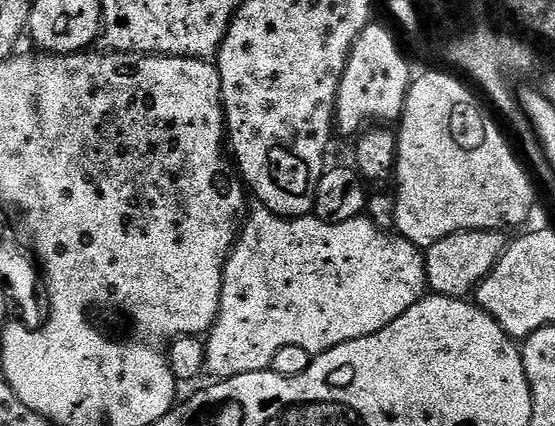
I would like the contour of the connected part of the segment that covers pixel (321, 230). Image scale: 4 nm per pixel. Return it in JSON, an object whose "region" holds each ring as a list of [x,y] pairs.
{"region":[[[263,206],[254,208],[247,213],[238,233],[236,247],[233,248],[224,267],[220,312],[216,315],[216,323],[212,325],[206,336],[206,368],[208,372],[210,370],[216,375],[213,377],[229,380],[238,374],[267,372],[274,362],[274,354],[278,354],[278,350],[282,350],[282,346],[302,346],[302,350],[319,354],[334,346],[342,346],[342,342],[350,342],[358,338],[366,338],[370,334],[378,334],[378,330],[390,326],[390,322],[394,322],[394,318],[406,314],[406,310],[410,310],[410,306],[414,306],[419,300],[424,299],[428,288],[424,252],[409,240],[405,240],[403,236],[389,234],[385,229],[379,228],[374,221],[368,219],[367,215],[356,216],[350,222],[327,224],[317,220],[312,214],[289,218],[275,216],[269,208]]]}

